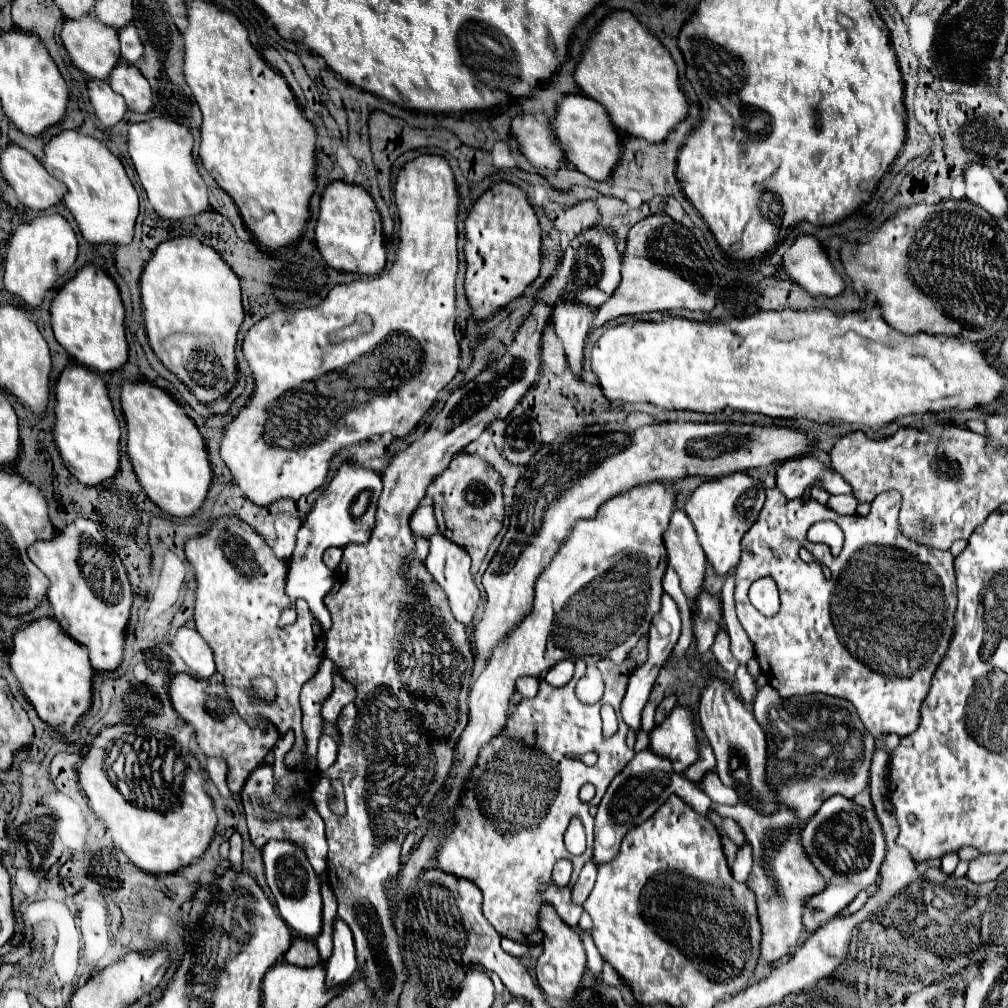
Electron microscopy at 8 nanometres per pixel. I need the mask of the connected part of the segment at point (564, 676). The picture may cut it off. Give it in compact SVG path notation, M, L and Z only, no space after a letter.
M561 660L559 664L555 664L555 668L551 668L551 672L547 672L545 680L551 686L559 688L559 686L567 684L571 680L571 676L573 676L573 662L571 660Z

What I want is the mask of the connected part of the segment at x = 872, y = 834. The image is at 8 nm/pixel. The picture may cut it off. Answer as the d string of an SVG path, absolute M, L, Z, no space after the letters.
M831 796L803 828L803 846L817 870L825 876L827 888L813 896L803 910L807 932L833 920L861 890L875 884L885 858L885 834L873 810L865 810L843 796Z

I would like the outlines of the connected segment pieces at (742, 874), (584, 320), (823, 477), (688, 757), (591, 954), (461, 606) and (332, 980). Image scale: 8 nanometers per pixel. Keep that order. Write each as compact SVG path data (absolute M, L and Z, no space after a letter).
M747 842L743 846L739 846L739 854L735 858L735 864L733 864L733 876L737 882L747 882L749 878L749 872L751 872L751 866L753 866L753 860L751 860L751 852L749 852L749 846Z
M559 302L553 310L553 332L563 342L571 372L581 378L585 360L585 340L591 328L593 312L581 304Z
M813 456L787 460L777 468L777 488L789 498L801 498L807 488L819 486L829 494L849 494L851 486L827 464Z
M675 706L667 720L653 728L653 752L667 756L677 774L683 774L699 758L699 742L695 736L695 716L689 706Z
M583 934L583 944L585 944L585 950L587 950L587 968L589 968L591 976L600 979L603 972L603 958L599 956L599 950L595 948L589 934Z
M435 534L431 538L431 548L429 548L429 556L425 560L425 566L431 572L433 580L447 592L451 608L453 608L453 616L459 622L467 624L467 628L471 628L471 622L475 618L481 594L479 594L479 588L473 582L471 572L469 572L469 568L471 568L471 556L467 554L467 550L459 548L457 544L453 544L451 540L447 540L443 534Z
M343 920L335 922L333 944L335 944L333 956L325 964L329 988L335 988L335 984L347 984L347 980L351 980L355 970L357 970L353 934L351 934L349 926Z

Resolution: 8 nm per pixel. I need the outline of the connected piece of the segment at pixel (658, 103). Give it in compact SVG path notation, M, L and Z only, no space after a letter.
M617 10L603 20L575 68L575 82L589 98L607 108L621 132L647 142L665 140L689 114L689 100L679 86L677 66L671 54L631 12Z

